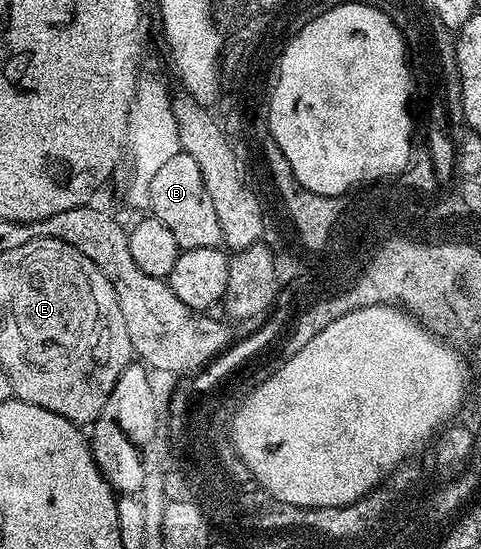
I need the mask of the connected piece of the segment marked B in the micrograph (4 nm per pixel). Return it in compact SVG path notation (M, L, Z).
M183 151L175 155L175 159L167 159L159 171L155 171L155 179L151 179L147 205L150 205L152 216L158 217L175 235L178 250L216 249L222 244L219 231L219 219L215 216L215 206L207 195L207 187L203 187L203 175L199 171L199 163L191 159Z

